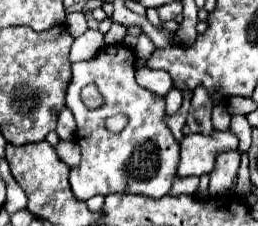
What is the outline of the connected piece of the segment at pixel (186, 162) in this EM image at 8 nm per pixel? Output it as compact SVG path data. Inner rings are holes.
M212 130L210 134L188 134L180 144L178 176L200 176L214 170L218 152L238 150L238 138L230 130Z

